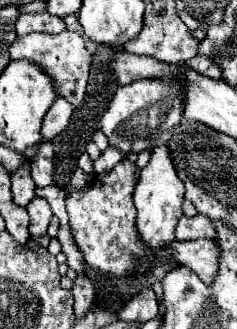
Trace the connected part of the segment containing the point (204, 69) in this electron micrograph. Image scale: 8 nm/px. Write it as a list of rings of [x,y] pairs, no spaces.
[[[196,55],[194,59],[190,59],[188,63],[184,63],[186,67],[190,67],[190,69],[194,69],[196,73],[200,73],[200,75],[206,75],[206,77],[212,77],[212,79],[216,79],[216,77],[220,77],[220,73],[218,73],[218,67],[214,65],[214,61],[212,59],[208,59],[208,57],[204,57],[204,55]]]

